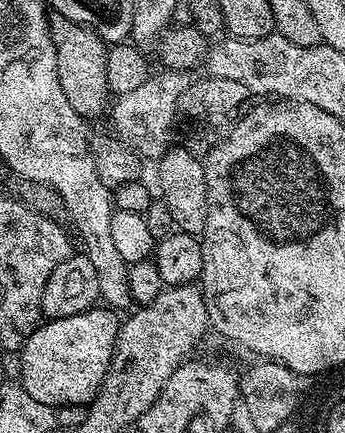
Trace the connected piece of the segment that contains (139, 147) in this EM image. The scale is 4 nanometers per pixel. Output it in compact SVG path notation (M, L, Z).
M165 69L151 74L150 78L144 81L144 85L140 85L136 89L132 89L132 93L124 93L117 96L112 103L112 111L114 107L114 131L113 134L133 149L136 154L146 161L157 161L161 155L168 150L172 145L170 139L170 130L175 130L176 127L176 112L178 102L184 93L184 89L189 87L192 79L189 74L181 71L168 71Z

